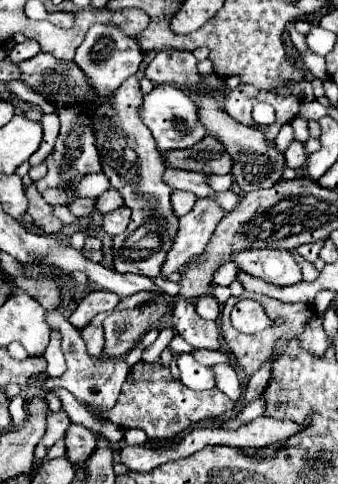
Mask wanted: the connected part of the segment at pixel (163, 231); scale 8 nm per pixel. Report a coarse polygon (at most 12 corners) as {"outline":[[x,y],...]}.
{"outline":[[130,76],[90,124],[110,182],[130,182],[116,272],[156,278],[178,228]]}

